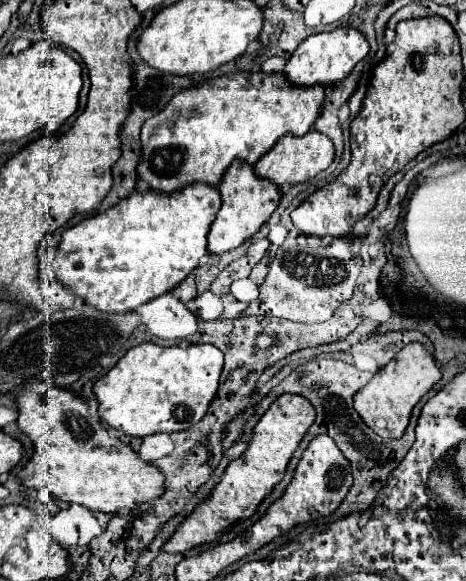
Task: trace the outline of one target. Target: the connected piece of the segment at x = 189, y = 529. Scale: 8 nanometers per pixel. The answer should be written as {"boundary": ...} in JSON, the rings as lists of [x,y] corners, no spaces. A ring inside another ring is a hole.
{"boundary":[[[281,394],[255,426],[253,440],[245,454],[227,466],[221,482],[215,486],[209,500],[195,508],[195,512],[183,520],[183,524],[167,540],[163,550],[167,554],[183,554],[195,546],[211,544],[215,542],[215,534],[231,528],[241,518],[251,518],[265,496],[269,496],[273,488],[283,480],[293,452],[299,448],[313,422],[315,408],[311,406],[311,402],[307,402],[307,398],[299,394]]]}

